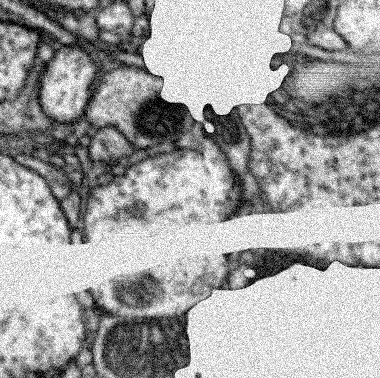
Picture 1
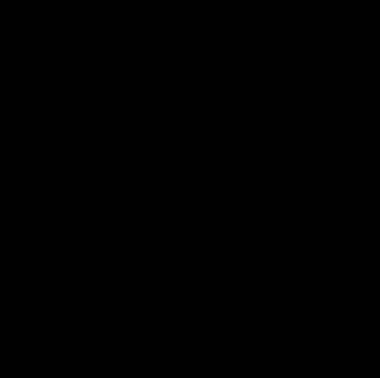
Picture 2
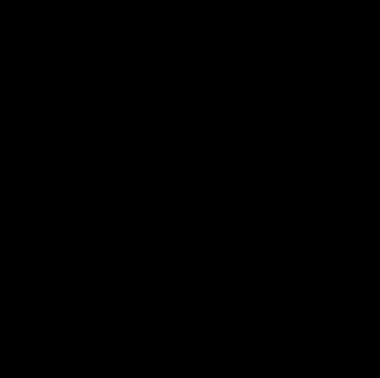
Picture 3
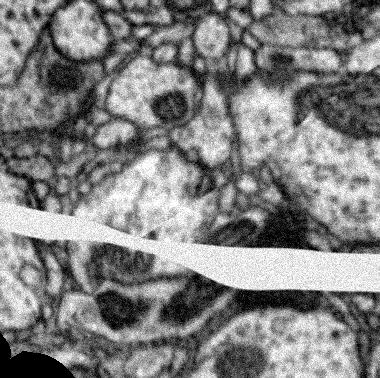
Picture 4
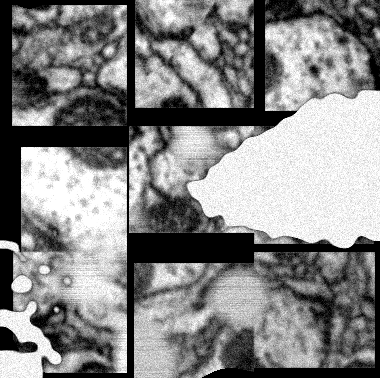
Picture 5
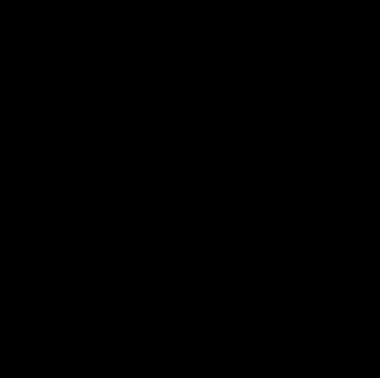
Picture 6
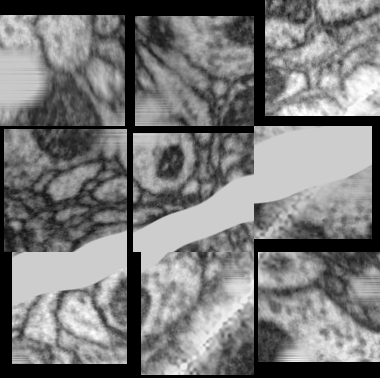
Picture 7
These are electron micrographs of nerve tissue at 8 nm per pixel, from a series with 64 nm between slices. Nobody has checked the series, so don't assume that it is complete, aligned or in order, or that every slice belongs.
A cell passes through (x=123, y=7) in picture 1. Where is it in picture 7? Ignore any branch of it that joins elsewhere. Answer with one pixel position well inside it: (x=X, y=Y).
(x=106, y=20)

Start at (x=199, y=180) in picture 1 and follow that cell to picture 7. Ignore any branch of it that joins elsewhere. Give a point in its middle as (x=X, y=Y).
(x=147, y=293)

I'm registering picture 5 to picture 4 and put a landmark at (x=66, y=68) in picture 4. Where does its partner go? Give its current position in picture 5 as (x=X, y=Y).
(x=166, y=215)

